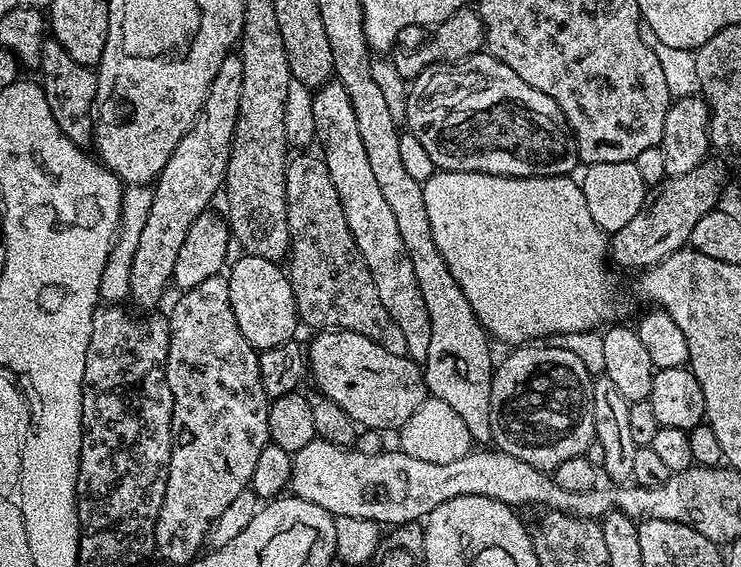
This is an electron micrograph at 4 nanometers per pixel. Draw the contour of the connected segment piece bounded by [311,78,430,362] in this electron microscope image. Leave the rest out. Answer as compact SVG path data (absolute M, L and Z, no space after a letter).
M333 78L315 89L311 96L312 128L320 139L319 151L326 162L326 170L330 170L330 182L334 182L334 190L338 190L350 234L354 234L354 242L366 266L370 266L382 306L386 306L390 318L398 322L402 335L406 337L408 355L417 362L423 362L426 354L430 354L430 314L426 314L426 302L422 299L422 290L418 290L418 278L414 278L414 266L402 243L398 221L386 198L382 198L382 190L370 170L370 161L366 159L366 149L362 147L358 130L358 118L354 115L354 106L350 106L346 86Z

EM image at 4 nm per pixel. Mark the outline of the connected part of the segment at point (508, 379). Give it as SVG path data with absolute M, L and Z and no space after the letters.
M516 346L504 361L495 365L492 373L492 385L490 386L490 426L492 427L491 443L499 451L510 454L514 458L522 458L522 462L530 462L530 466L540 468L543 472L551 473L562 462L569 458L578 458L585 455L587 448L592 440L596 439L594 426L594 402L592 401L593 377L588 377L588 368L584 365L584 360L576 352L571 352L568 348L540 348L544 346Z

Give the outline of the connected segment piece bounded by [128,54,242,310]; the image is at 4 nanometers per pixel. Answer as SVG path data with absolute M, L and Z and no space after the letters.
M230 54L226 58L222 58L222 66L218 66L218 74L214 74L214 82L210 82L210 94L206 94L206 102L202 106L202 110L198 114L198 118L194 122L194 126L190 126L190 130L186 130L186 134L182 134L182 142L178 142L178 146L174 146L174 154L170 154L170 162L166 162L166 166L162 166L159 176L154 181L152 188L152 201L150 202L150 210L146 214L146 226L142 226L142 234L138 237L138 250L134 250L134 258L130 262L130 278L128 279L128 294L131 303L136 303L135 307L140 310L152 310L156 303L164 296L164 287L173 283L172 275L174 274L174 262L178 262L178 250L182 250L182 246L186 242L186 234L190 234L190 226L194 226L194 218L198 218L203 212L209 211L212 199L219 193L224 186L226 178L226 166L230 162L230 150L232 149L232 139L234 138L234 126L238 122L238 102L242 102L242 62L239 55Z

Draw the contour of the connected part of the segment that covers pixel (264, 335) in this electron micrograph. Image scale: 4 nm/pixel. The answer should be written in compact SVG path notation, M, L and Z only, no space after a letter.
M247 254L241 257L241 260L233 259L226 272L230 310L234 310L238 330L242 330L246 342L250 342L257 350L273 348L293 339L297 335L298 317L294 290L288 280L287 271L275 260Z

